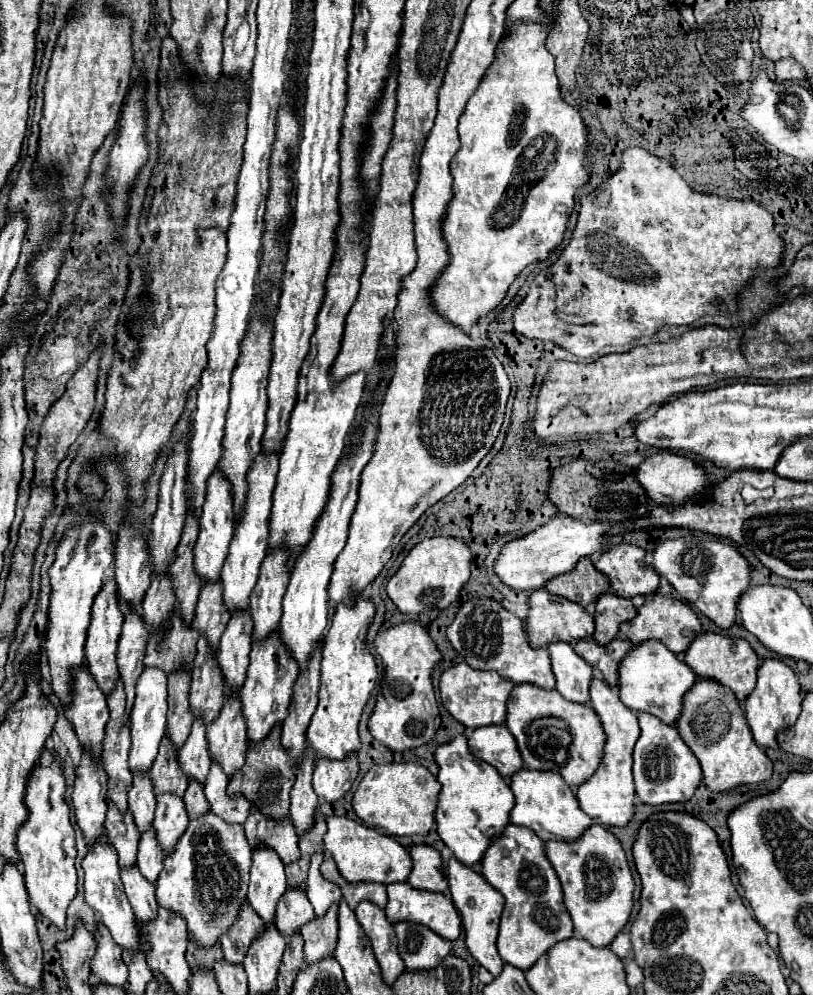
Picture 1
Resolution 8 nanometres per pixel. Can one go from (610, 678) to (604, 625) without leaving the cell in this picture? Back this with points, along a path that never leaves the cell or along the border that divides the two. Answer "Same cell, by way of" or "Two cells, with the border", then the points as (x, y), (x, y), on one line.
Two cells, with the border (592, 639), (596, 640), (599, 644), (607, 645), (609, 644), (609, 642), (612, 642), (616, 637), (619, 636)

